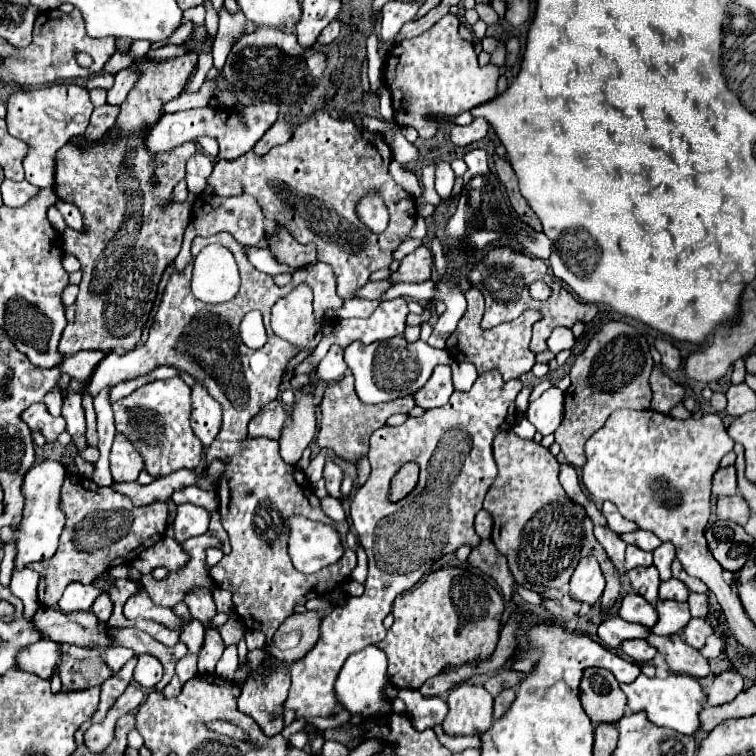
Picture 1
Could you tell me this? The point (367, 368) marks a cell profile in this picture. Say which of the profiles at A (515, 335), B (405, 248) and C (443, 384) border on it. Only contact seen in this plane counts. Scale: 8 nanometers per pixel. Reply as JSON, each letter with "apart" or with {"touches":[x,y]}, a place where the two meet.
{"A":{"touches":[449,353]},"B":"apart","C":{"touches":[430,376]}}

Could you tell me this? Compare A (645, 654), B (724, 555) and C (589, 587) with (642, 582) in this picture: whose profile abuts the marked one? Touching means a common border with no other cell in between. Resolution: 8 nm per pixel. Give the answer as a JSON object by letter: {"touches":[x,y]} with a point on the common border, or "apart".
{"A":"apart","B":"apart","C":"apart"}

